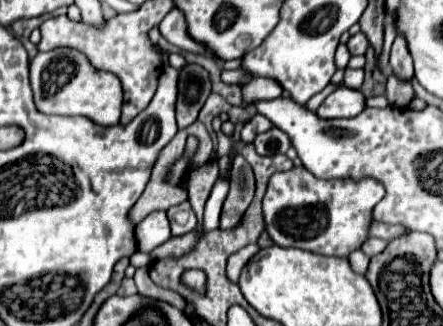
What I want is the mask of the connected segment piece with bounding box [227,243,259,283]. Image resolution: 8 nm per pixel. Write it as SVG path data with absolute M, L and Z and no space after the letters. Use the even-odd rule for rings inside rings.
M253 243L253 245L247 245L245 249L239 249L237 253L233 253L231 257L229 257L229 261L227 261L227 277L229 277L229 281L239 281L239 273L241 273L241 269L243 269L243 265L249 261L249 257L253 257L255 253L259 251L259 245L257 243Z

